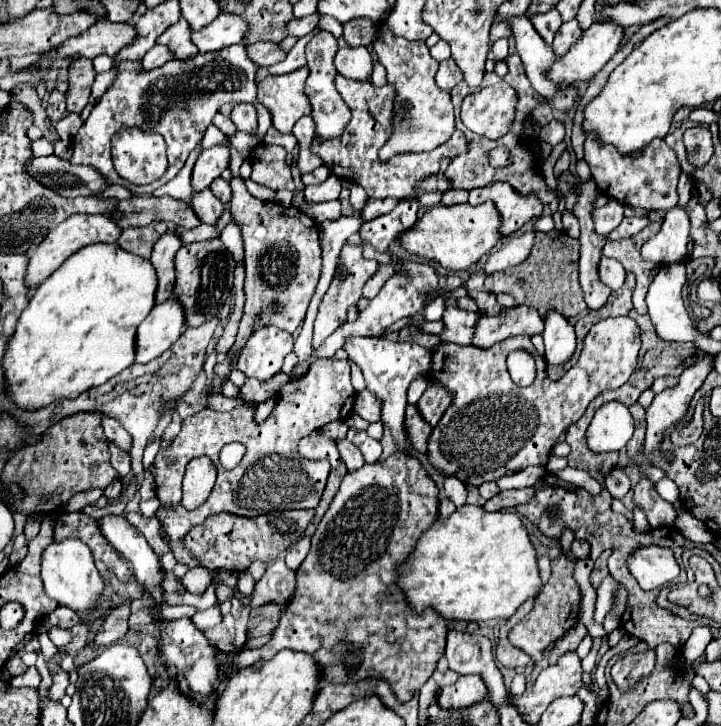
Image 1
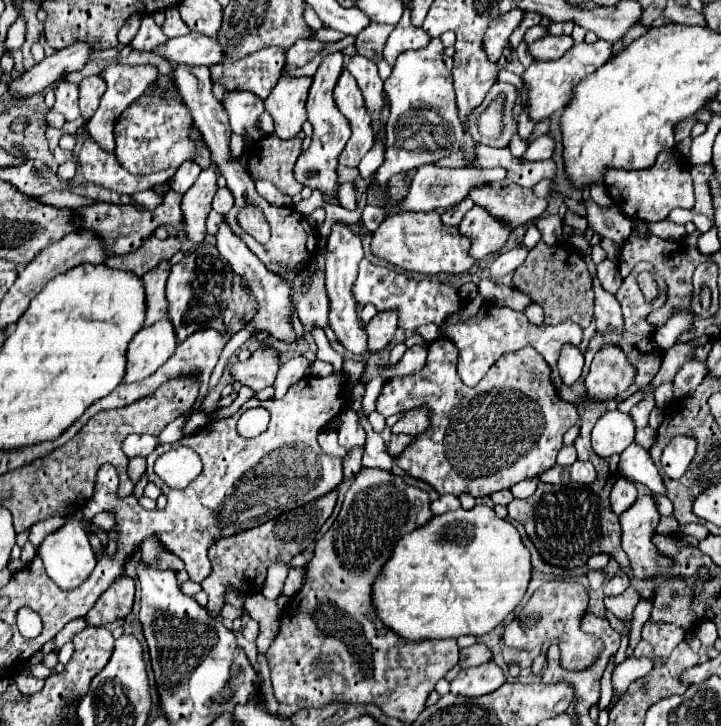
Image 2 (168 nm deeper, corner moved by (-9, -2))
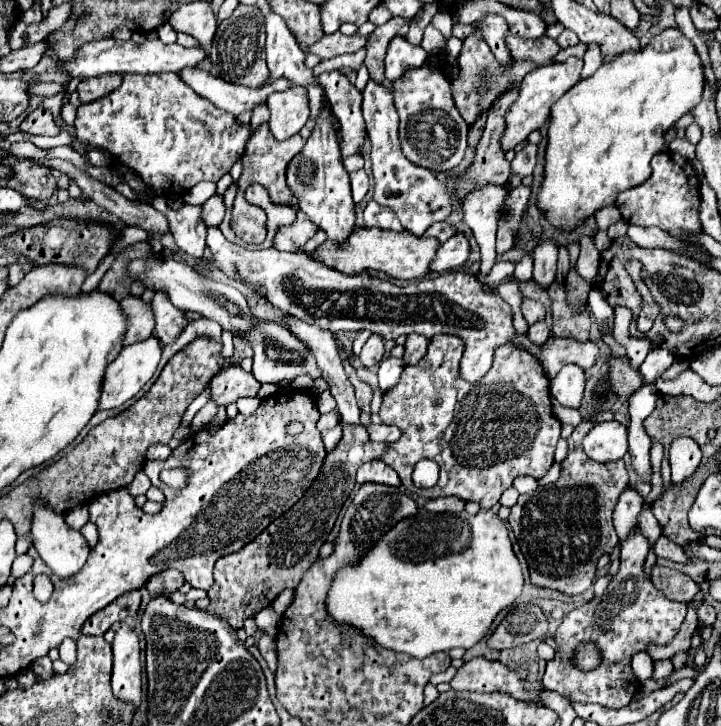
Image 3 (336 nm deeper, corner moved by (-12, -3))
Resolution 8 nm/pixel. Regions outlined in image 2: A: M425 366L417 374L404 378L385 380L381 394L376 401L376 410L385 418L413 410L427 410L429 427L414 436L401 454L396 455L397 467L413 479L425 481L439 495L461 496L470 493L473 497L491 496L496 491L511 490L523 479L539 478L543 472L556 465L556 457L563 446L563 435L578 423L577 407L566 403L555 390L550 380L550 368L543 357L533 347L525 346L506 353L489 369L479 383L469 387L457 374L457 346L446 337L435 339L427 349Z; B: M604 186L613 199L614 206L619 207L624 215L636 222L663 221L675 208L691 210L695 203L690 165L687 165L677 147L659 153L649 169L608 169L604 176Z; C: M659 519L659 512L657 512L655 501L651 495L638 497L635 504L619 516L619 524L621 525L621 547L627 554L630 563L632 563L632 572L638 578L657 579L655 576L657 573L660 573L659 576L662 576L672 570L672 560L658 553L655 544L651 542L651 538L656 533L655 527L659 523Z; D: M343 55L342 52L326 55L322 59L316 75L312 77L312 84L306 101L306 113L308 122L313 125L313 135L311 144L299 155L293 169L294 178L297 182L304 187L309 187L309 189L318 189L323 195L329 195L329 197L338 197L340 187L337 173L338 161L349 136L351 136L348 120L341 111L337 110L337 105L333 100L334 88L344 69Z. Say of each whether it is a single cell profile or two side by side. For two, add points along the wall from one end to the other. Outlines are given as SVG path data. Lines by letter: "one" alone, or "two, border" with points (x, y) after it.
A: one
B: one
C: one
D: one

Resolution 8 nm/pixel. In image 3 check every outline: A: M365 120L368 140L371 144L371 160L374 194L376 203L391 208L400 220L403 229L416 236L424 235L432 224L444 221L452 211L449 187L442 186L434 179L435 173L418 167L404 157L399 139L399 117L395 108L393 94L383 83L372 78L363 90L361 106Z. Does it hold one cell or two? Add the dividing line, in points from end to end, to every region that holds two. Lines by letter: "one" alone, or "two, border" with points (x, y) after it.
A: one

